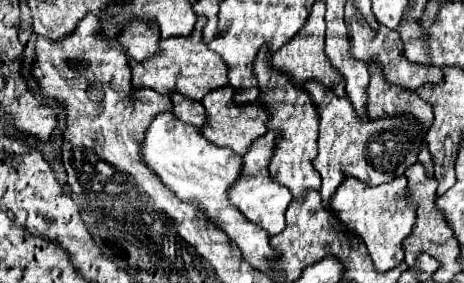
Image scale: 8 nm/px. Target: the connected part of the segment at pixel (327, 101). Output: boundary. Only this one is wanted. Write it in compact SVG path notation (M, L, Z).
M303 83L303 89L313 97L317 109L321 113L321 129L319 129L319 155L313 161L317 173L323 179L321 197L323 203L329 203L329 197L341 185L345 175L353 175L361 179L375 179L377 175L403 175L407 169L407 159L417 161L421 151L419 139L423 139L423 131L417 125L417 119L411 115L395 115L395 117L379 117L375 121L359 119L347 97L337 97L327 91L327 87L319 83Z

